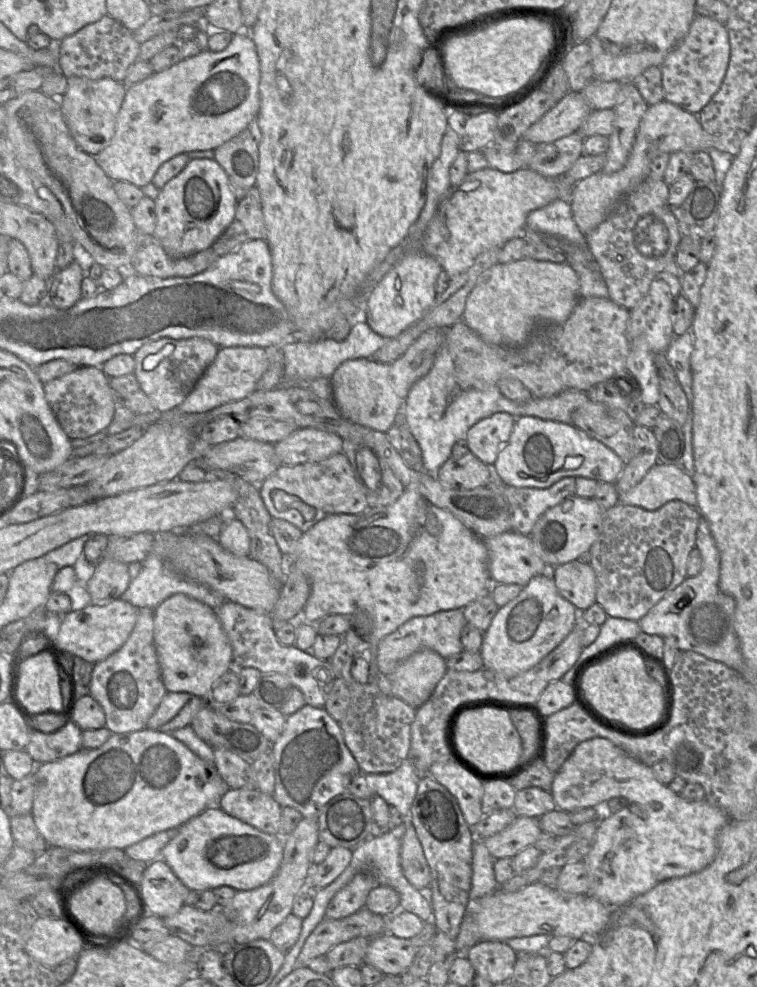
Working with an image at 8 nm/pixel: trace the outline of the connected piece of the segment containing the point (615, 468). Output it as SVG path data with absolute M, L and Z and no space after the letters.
M521 416L516 418L510 438L501 447L492 470L509 486L545 489L566 477L614 484L624 466L613 450L573 424Z

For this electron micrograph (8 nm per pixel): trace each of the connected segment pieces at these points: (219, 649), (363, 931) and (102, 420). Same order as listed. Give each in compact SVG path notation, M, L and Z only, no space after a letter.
M174 594L161 602L153 610L153 614L154 648L167 692L184 692L207 699L217 681L234 667L232 646L216 612L206 604L187 595Z
M363 908L341 919L325 917L306 939L298 956L298 966L325 955L334 946L357 937L369 939L388 933L388 918Z
M78 366L72 372L44 383L45 398L57 422L70 438L86 438L105 429L111 423L115 403L109 377L101 367Z

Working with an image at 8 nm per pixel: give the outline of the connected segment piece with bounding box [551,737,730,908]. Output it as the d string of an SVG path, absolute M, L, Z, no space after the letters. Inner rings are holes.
M600 737L585 740L575 747L560 770L555 773L551 794L557 808L565 812L589 807L603 809L604 805L615 797L624 797L629 801L627 807L614 814L602 812L594 846L582 860L590 876L590 894L610 908L630 903L662 881L703 870L714 860L718 835L730 821L724 810L707 800L684 800L668 785L662 784L651 767L627 754L610 740Z

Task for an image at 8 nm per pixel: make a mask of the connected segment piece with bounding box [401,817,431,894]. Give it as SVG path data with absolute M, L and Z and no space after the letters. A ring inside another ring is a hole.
M406 817L405 834L401 844L401 867L405 877L418 891L426 892L431 881L431 872L422 845L411 820Z

